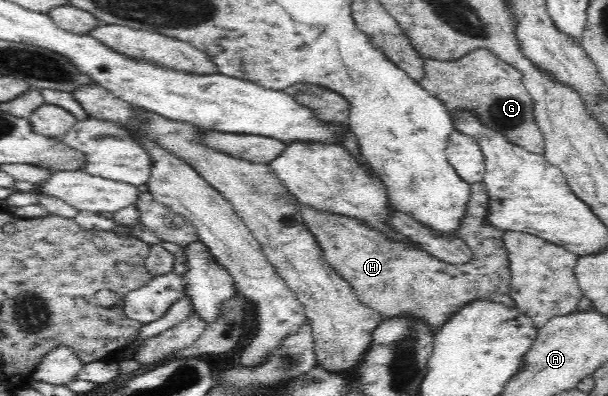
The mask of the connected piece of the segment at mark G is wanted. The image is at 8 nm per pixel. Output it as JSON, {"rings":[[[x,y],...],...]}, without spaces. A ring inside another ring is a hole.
{"rings":[[[486,48],[461,56],[459,60],[424,59],[424,75],[419,84],[443,101],[451,120],[461,111],[473,111],[485,127],[505,135],[511,143],[525,150],[544,154],[545,137],[534,117],[534,100],[525,88],[520,70],[513,68]]]}

